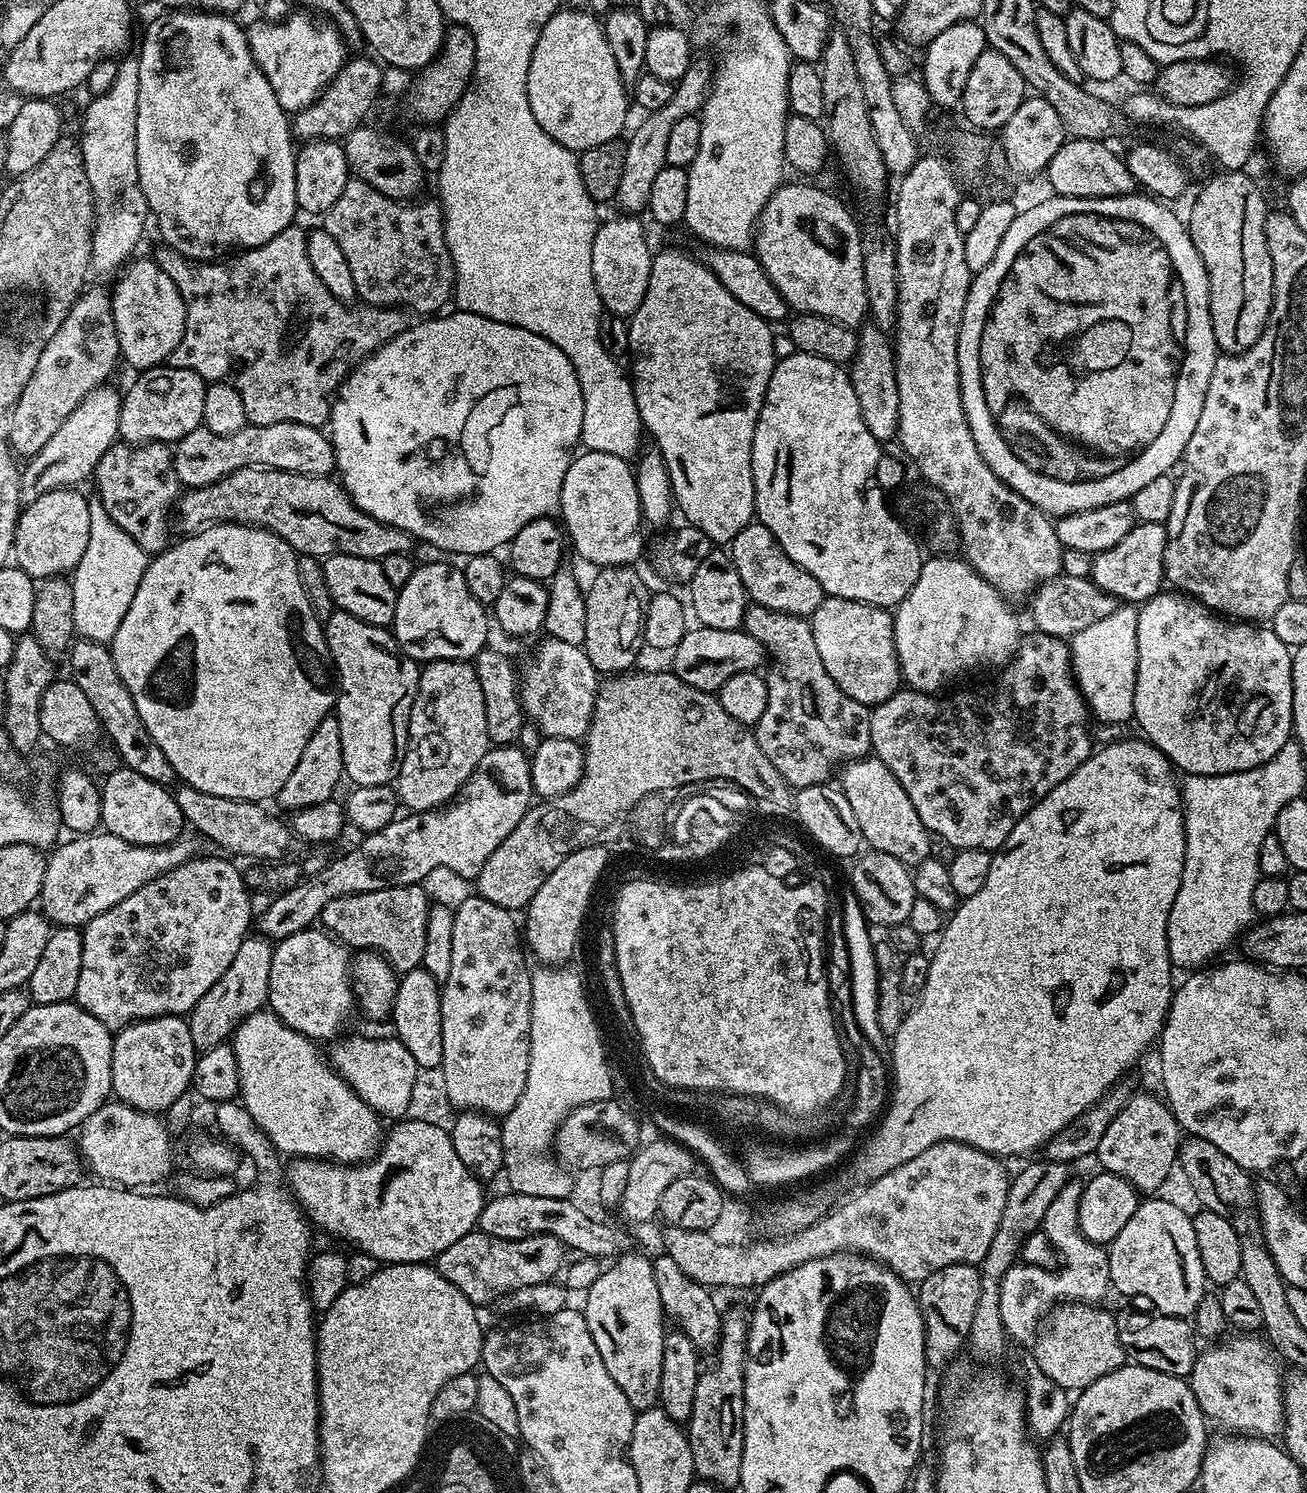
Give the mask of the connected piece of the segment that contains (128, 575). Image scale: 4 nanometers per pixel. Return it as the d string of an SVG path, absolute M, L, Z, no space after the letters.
M99 495L88 496L90 506L90 542L86 542L86 554L82 554L82 562L72 569L70 579L74 590L74 626L75 635L85 640L97 640L100 644L108 644L114 638L118 626L122 626L122 618L126 618L126 610L130 610L130 602L134 602L134 594L138 594L138 582L142 582L142 574L146 574L149 553L138 546L110 514L106 514L106 506Z

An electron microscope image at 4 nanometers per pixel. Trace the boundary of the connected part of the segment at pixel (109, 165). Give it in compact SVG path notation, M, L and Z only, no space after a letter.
M135 55L127 56L119 61L120 69L110 85L110 90L106 90L106 94L89 99L84 121L80 124L80 132L78 131L82 162L86 178L90 178L94 205L90 276L96 282L104 282L100 280L106 279L107 276L115 277L129 263L133 255L131 252L144 236L144 227L147 226L148 220L150 224L148 203L138 182L136 161L138 59Z

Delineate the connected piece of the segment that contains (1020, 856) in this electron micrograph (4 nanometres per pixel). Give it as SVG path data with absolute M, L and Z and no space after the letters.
M1117 738L1100 747L1086 762L1082 762L1082 766L1078 766L1078 770L1074 770L1074 774L1070 774L1070 778L1054 786L1046 798L1042 798L1016 823L1014 830L1010 830L1010 838L1006 838L1003 846L992 853L990 875L982 890L963 897L947 917L935 941L936 953L930 956L930 978L926 978L920 999L907 1009L902 1026L898 1026L895 1036L891 1037L890 1072L893 1077L896 1075L896 1093L891 1093L890 1103L878 1124L880 1129L872 1136L876 1144L866 1145L860 1156L851 1157L852 1176L857 1185L871 1184L890 1170L902 1166L902 1162L918 1158L922 1150L947 1140L974 1146L1001 1158L1024 1156L1035 1148L1043 1149L1060 1131L1121 1083L1124 1075L1139 1062L1140 1055L1159 1041L1174 991L1174 965L1168 953L1168 919L1178 886L1182 886L1186 854L1184 802L1180 799L1173 764L1147 740Z

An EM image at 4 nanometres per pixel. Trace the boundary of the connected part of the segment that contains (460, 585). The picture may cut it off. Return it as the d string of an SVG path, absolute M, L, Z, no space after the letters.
M421 563L410 574L410 582L398 589L396 609L390 631L400 643L401 650L412 660L466 660L475 661L489 643L490 616L485 605L470 594L466 578L459 567L452 564Z

